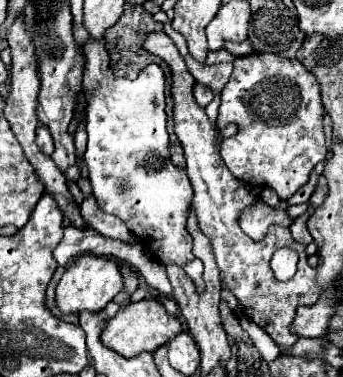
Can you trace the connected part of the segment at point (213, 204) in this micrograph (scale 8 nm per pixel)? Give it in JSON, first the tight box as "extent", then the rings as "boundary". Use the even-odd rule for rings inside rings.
{"extent":[142,31,322,351],"boundary":[[[150,31],[146,35],[146,41],[142,43],[142,47],[148,53],[158,55],[170,67],[172,99],[174,99],[174,133],[176,133],[178,141],[182,143],[182,149],[184,149],[186,161],[188,161],[186,171],[188,171],[188,177],[194,187],[192,205],[194,205],[200,229],[212,241],[216,263],[220,269],[220,281],[224,287],[228,287],[236,295],[236,299],[242,305],[242,309],[246,311],[246,315],[256,325],[260,325],[284,351],[288,351],[298,341],[298,335],[294,335],[290,331],[290,323],[294,321],[296,307],[298,305],[314,305],[322,293],[322,287],[316,281],[316,267],[308,265],[306,247],[292,239],[288,227],[272,225],[262,241],[250,239],[240,229],[240,225],[238,225],[240,213],[246,207],[258,203],[260,197],[252,195],[250,185],[242,183],[240,179],[230,175],[228,167],[222,163],[220,129],[216,127],[216,123],[208,121],[206,111],[196,103],[196,99],[192,95],[194,77],[190,75],[184,59],[180,57],[174,41],[164,31]],[[280,247],[290,247],[290,249],[298,251],[298,255],[300,255],[298,263],[302,263],[302,271],[298,271],[288,283],[280,283],[274,277],[274,271],[270,269],[272,253]]]}

